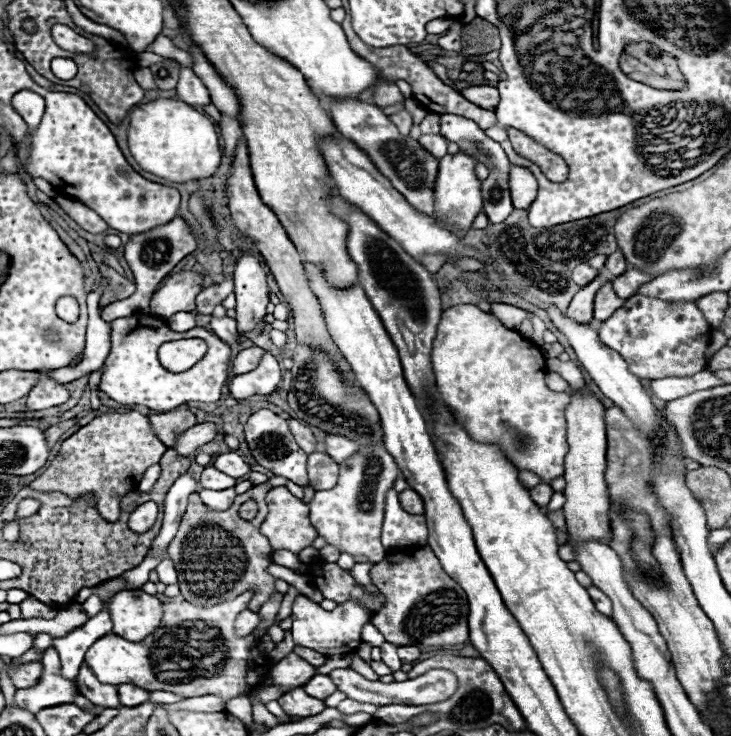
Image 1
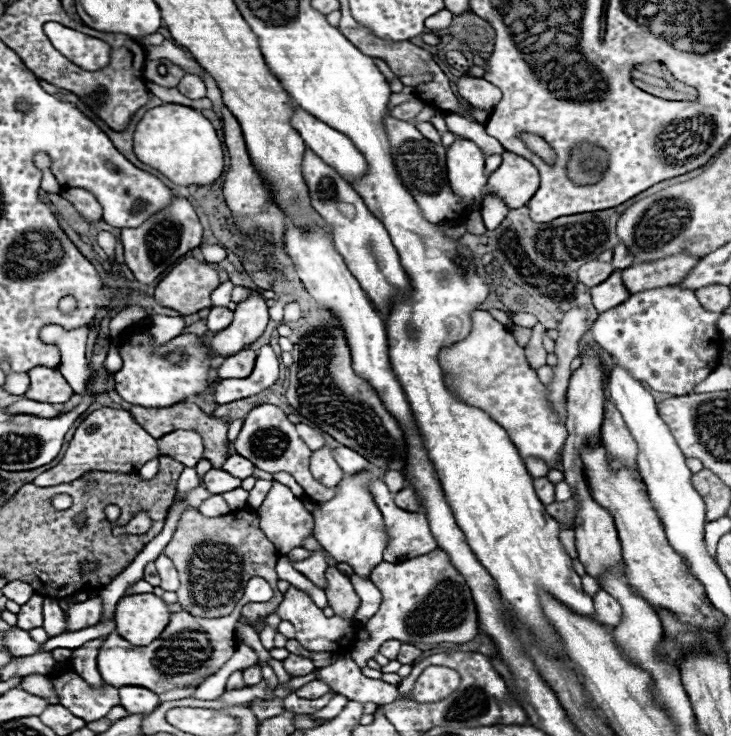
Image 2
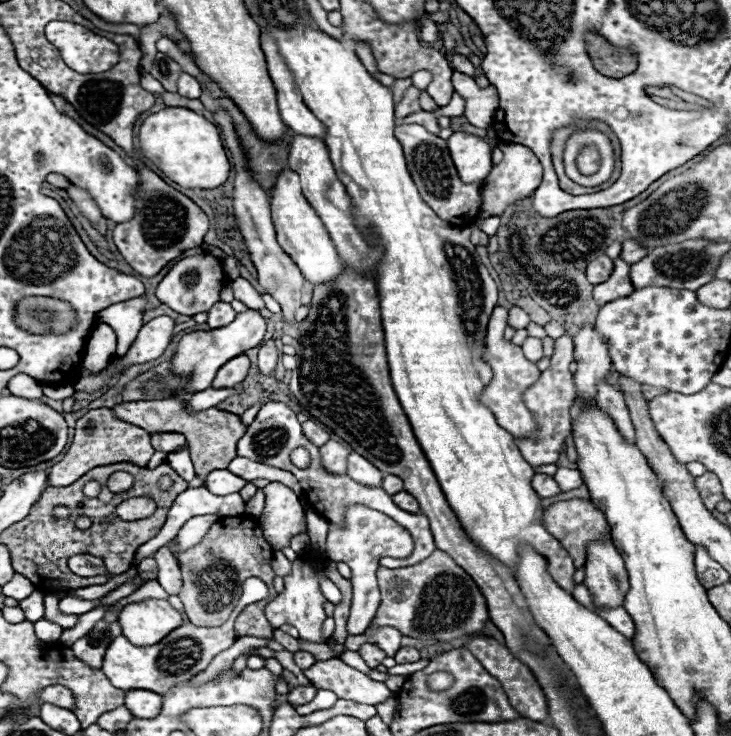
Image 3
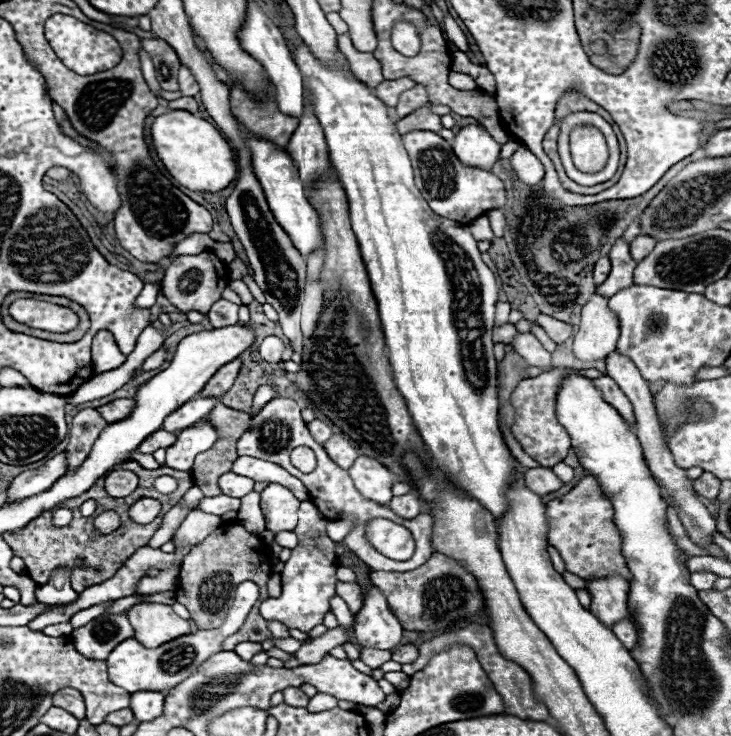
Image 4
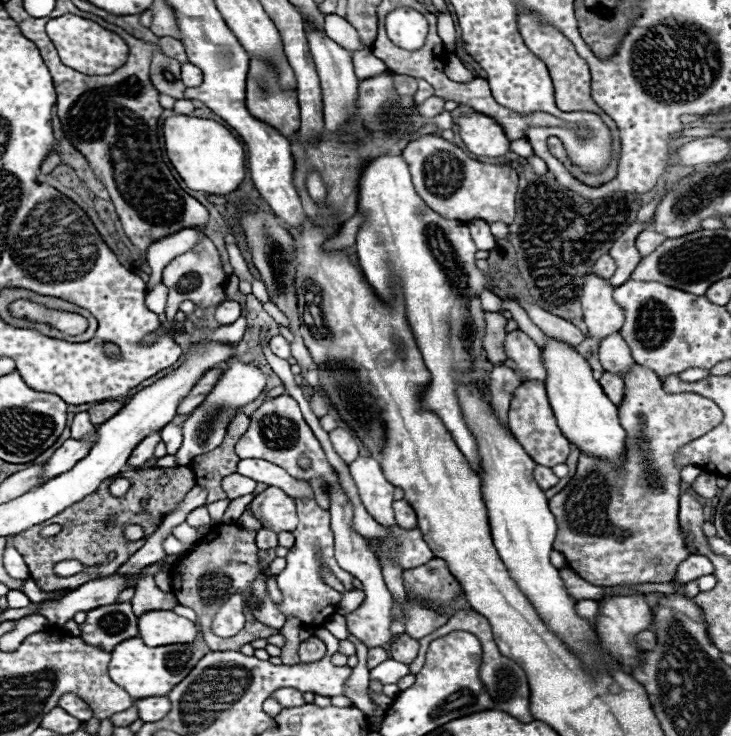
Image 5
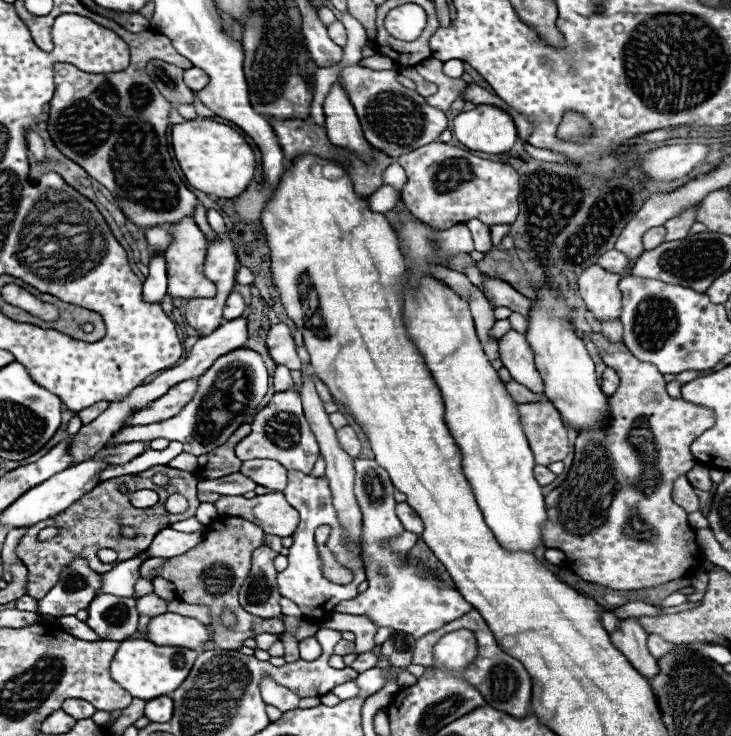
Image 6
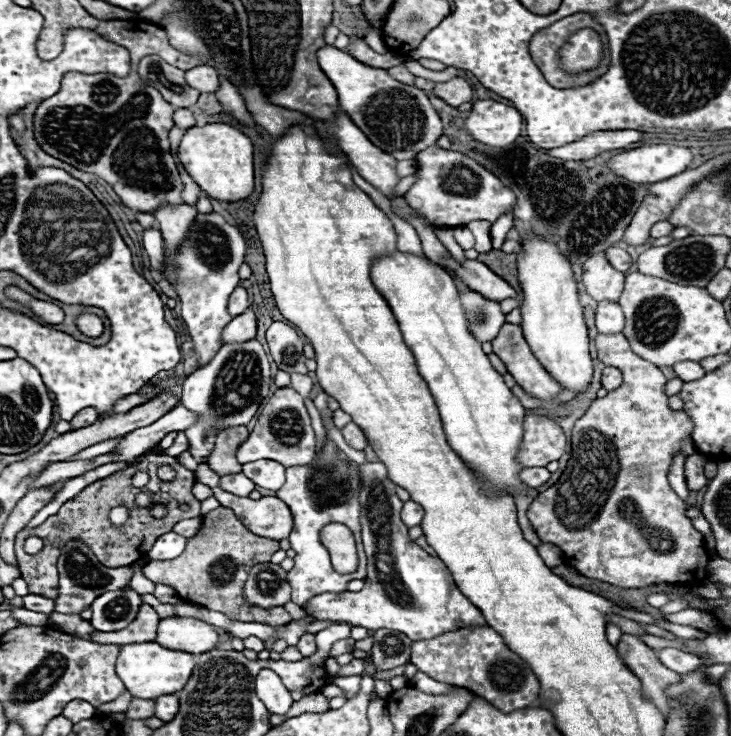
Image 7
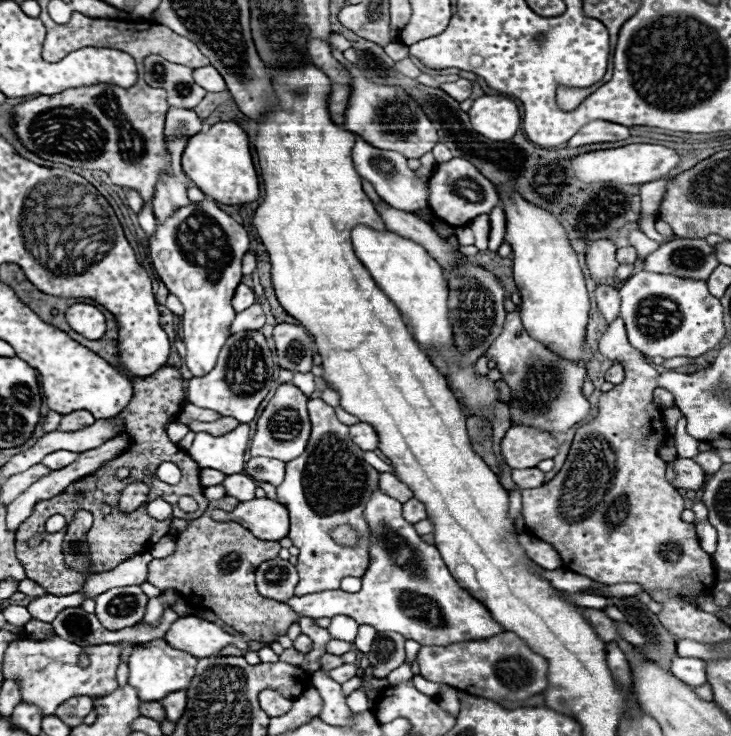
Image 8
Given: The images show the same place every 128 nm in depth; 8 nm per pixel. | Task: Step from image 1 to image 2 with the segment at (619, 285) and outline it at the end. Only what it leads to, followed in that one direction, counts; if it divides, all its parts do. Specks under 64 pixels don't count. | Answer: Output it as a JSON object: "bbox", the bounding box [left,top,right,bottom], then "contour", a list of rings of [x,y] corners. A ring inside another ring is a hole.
{"bbox":[622,252,702,294],"contour":[[[680,252],[676,256],[666,256],[664,260],[654,260],[652,264],[634,264],[632,268],[626,268],[622,272],[622,280],[630,294],[636,294],[640,290],[650,290],[650,288],[674,286],[680,280],[684,280],[688,272],[692,272],[698,260],[702,258]]]}

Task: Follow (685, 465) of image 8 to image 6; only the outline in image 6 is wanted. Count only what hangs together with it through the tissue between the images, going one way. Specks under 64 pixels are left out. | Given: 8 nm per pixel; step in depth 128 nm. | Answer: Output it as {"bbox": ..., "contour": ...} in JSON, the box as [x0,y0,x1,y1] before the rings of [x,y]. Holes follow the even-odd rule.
{"bbox":[686,464,712,490],"contour":[[[696,464],[692,470],[688,470],[686,478],[690,480],[690,484],[694,488],[700,488],[700,490],[710,490],[712,488],[712,480],[710,480],[708,468],[702,466],[702,464]]]}

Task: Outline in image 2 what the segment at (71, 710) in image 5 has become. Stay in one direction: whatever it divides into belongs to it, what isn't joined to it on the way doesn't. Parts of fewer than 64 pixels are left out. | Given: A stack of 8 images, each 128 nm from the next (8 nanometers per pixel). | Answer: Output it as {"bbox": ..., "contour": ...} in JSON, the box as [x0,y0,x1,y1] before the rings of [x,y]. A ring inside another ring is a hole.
{"bbox":[20,674,60,704],"contour":[[[42,674],[24,676],[20,688],[26,690],[26,692],[30,692],[30,694],[34,694],[34,696],[44,696],[50,704],[58,704],[58,702],[60,702],[60,698],[58,698],[58,694],[54,692],[52,682],[50,682],[48,676],[42,676]]]}

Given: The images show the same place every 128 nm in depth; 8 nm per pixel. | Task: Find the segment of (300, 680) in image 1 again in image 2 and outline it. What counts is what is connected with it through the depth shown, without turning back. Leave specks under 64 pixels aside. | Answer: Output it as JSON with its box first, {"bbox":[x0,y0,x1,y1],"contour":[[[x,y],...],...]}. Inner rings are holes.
{"bbox":[284,656,314,676],"contour":[[[288,656],[284,660],[284,668],[290,672],[290,676],[306,676],[314,670],[314,664],[304,656]]]}

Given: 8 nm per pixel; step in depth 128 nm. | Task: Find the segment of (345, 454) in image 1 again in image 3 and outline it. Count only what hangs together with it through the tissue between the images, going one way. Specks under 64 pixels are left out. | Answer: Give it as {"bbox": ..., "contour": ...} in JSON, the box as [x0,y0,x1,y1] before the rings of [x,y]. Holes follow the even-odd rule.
{"bbox":[348,452,384,488],"contour":[[[356,452],[348,456],[348,476],[358,484],[368,484],[368,488],[380,488],[384,480],[384,474],[380,474],[372,462],[364,460],[364,456]]]}

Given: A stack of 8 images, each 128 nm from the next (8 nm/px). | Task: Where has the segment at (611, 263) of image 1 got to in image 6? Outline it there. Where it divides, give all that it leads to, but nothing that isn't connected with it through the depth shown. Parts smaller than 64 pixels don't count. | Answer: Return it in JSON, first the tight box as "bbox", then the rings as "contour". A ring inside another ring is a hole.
{"bbox":[644,226,666,250],"contour":[[[656,226],[656,228],[648,230],[644,234],[644,248],[646,250],[652,250],[652,248],[660,246],[664,242],[664,234],[666,234],[666,228],[664,226]]]}

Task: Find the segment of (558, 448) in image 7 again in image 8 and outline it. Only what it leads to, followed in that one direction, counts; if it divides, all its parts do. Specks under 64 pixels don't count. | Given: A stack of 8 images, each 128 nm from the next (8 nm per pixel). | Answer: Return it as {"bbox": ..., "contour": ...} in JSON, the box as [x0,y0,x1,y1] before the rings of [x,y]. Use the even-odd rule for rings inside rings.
{"bbox":[500,426,558,470],"contour":[[[512,426],[500,442],[500,452],[510,468],[524,470],[538,466],[542,460],[554,458],[558,454],[558,442],[546,432]]]}

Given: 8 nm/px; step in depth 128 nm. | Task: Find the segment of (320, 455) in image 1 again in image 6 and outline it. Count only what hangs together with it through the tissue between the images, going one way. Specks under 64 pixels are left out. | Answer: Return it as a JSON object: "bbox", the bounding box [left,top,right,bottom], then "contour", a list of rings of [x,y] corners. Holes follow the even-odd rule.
{"bbox":[336,426,360,458],"contour":[[[344,426],[344,428],[340,428],[336,434],[338,434],[338,442],[342,444],[342,448],[344,448],[350,456],[358,458],[358,454],[360,454],[360,440],[358,440],[358,436],[356,436],[356,430],[354,430],[352,426]]]}

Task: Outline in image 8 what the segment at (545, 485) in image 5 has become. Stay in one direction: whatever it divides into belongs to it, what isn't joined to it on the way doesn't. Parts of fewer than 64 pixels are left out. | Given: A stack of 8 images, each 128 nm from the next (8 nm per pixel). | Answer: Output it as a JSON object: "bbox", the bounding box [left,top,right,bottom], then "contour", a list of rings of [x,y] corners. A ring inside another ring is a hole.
{"bbox":[512,468,544,488],"contour":[[[528,468],[528,470],[512,470],[512,480],[522,488],[538,488],[544,484],[544,472],[540,472],[538,468]]]}

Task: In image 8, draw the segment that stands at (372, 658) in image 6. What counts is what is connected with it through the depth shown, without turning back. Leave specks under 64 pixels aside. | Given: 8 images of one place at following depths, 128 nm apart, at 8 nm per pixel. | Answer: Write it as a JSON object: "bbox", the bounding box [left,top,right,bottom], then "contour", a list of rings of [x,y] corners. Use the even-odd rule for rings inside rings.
{"bbox":[328,664,360,684],"contour":[[[342,664],[342,666],[338,666],[338,668],[334,668],[334,670],[330,670],[328,672],[328,676],[332,678],[332,680],[336,680],[336,682],[340,682],[340,684],[344,684],[346,680],[350,680],[352,676],[356,676],[360,670],[358,670],[358,666],[356,664]]]}

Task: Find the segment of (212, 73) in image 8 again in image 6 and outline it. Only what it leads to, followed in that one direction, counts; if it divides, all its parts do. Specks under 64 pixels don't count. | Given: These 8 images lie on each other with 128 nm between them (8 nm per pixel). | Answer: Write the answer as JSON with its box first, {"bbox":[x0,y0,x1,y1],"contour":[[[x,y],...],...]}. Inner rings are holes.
{"bbox":[184,68,208,92],"contour":[[[190,68],[190,70],[184,70],[184,82],[186,82],[188,88],[192,88],[194,92],[198,92],[198,90],[206,88],[208,76],[200,68]]]}

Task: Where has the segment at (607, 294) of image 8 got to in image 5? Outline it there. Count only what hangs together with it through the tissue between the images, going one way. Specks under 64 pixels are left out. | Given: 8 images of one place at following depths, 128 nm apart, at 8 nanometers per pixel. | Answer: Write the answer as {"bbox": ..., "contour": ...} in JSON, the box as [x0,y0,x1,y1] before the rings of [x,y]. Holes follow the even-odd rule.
{"bbox":[598,334,634,376],"contour":[[[612,334],[612,336],[604,338],[604,342],[600,344],[598,358],[600,358],[604,370],[614,372],[618,376],[622,376],[634,364],[630,348],[628,348],[628,344],[624,344],[620,334]]]}

